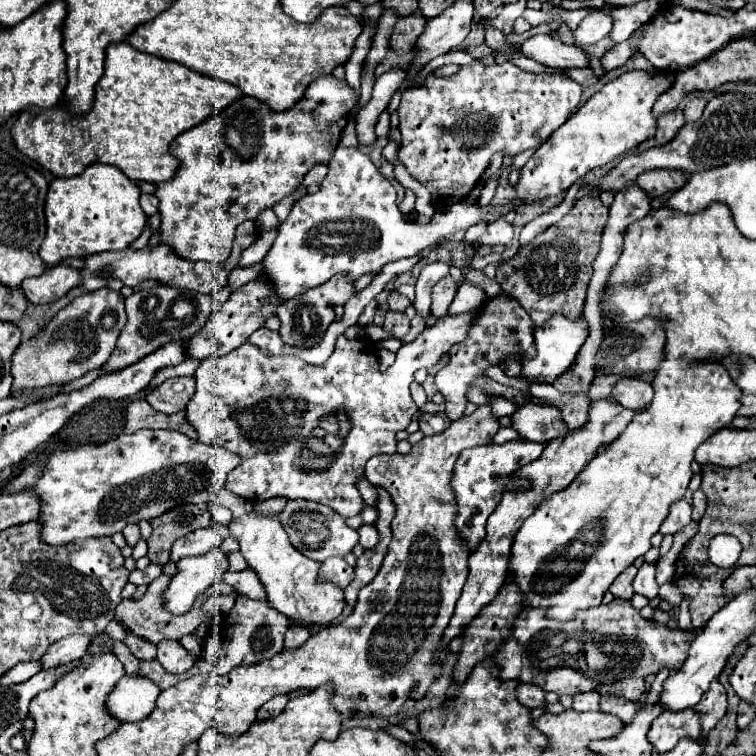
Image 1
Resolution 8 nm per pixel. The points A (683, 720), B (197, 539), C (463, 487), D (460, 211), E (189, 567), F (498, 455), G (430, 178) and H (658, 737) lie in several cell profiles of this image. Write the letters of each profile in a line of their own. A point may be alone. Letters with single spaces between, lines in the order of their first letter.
A H
B
C F
D
E
G

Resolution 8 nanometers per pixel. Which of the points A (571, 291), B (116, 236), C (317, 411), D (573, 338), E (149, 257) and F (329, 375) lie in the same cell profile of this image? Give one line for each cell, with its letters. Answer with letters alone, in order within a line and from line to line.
A
B
C F
D
E

